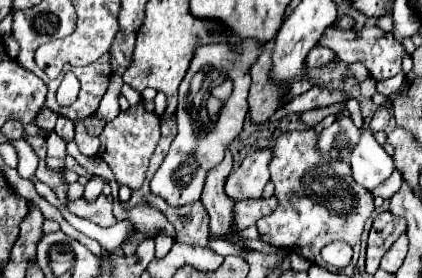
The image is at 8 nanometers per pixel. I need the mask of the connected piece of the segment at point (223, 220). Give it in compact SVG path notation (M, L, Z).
M227 151L223 161L211 169L207 173L207 181L205 181L205 187L203 187L203 193L201 193L201 201L211 217L211 233L219 239L227 239L229 243L233 243L235 247L243 247L243 241L247 241L245 237L241 237L239 233L235 233L235 229L231 229L231 215L233 215L233 209L235 209L235 203L237 201L231 201L223 189L229 173L231 173L231 165L233 165L233 157L231 153Z

